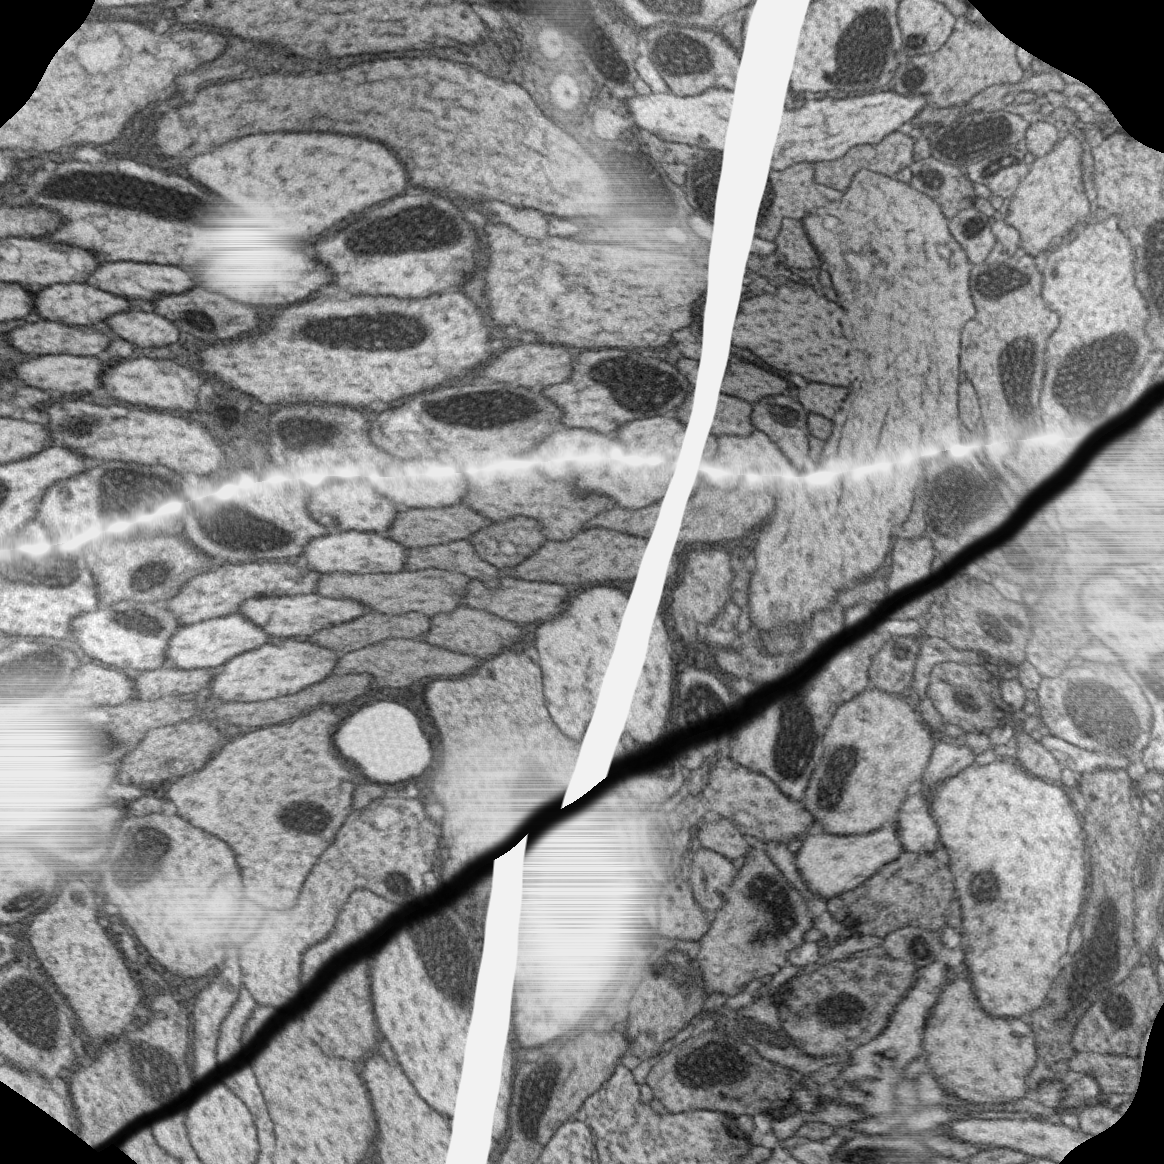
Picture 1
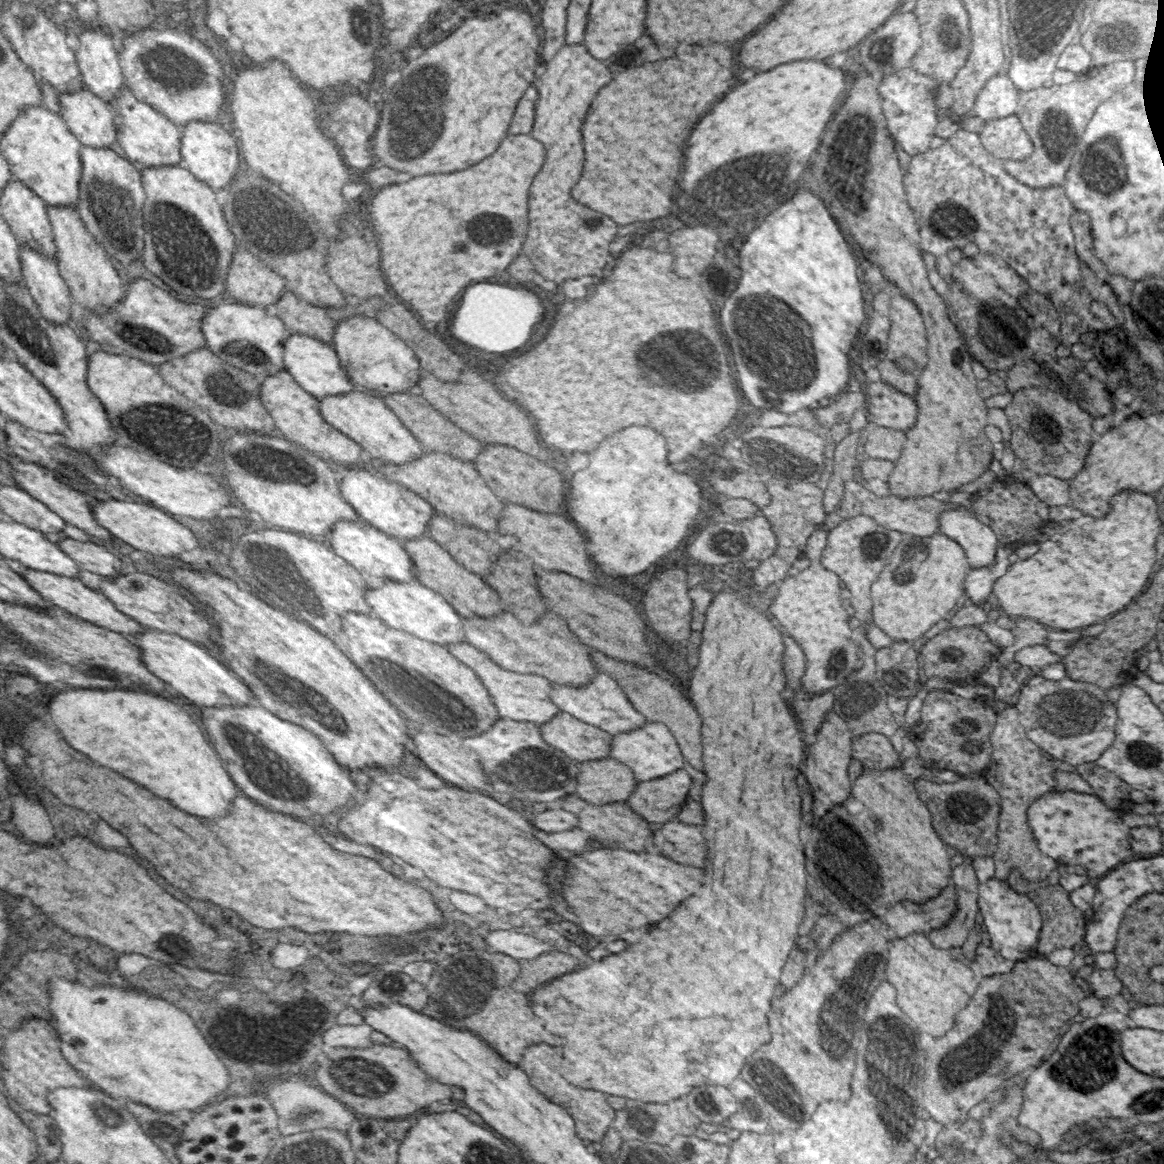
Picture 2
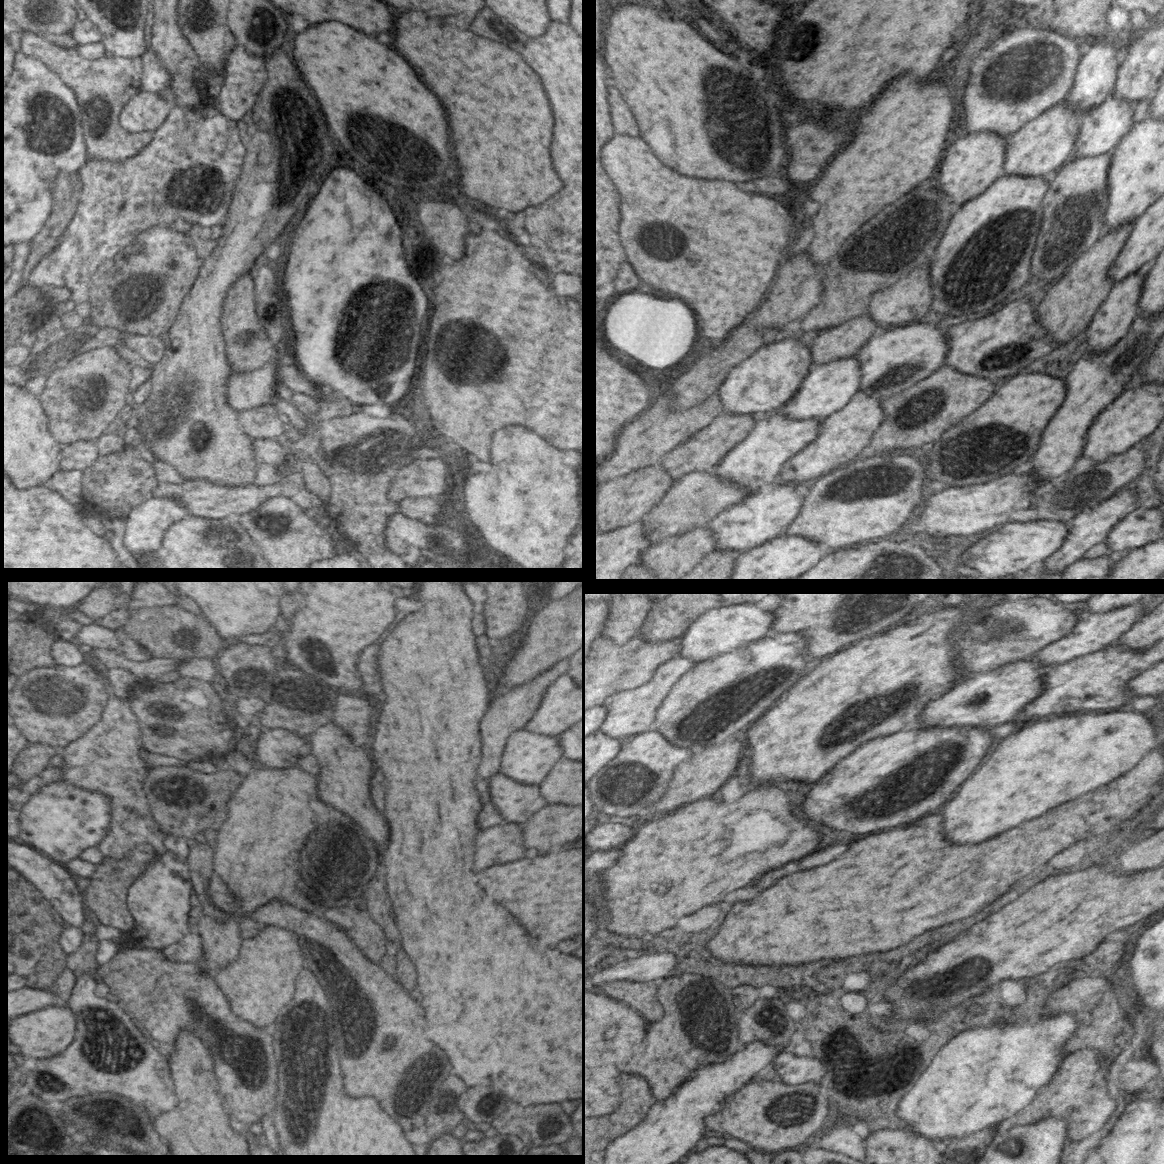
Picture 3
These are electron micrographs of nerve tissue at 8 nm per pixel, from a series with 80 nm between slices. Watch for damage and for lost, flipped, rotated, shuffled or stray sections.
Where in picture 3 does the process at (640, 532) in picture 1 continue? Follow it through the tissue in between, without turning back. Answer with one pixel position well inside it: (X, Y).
(511, 712)

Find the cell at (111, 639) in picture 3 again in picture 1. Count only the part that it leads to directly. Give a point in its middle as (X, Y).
(1067, 753)

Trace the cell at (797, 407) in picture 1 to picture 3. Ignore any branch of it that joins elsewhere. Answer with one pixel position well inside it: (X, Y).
(514, 802)

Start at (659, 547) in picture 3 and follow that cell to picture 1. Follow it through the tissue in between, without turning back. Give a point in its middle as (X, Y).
(458, 557)

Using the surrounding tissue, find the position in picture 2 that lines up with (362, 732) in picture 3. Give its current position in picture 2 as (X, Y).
(812, 732)

